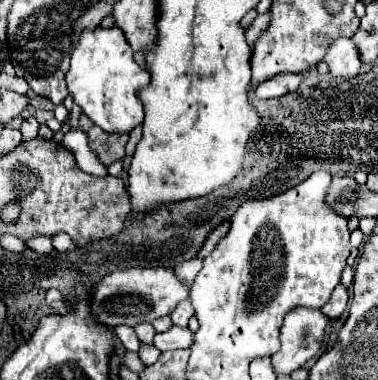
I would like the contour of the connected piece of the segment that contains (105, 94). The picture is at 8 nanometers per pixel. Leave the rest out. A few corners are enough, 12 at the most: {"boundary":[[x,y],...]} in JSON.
{"boundary":[[119,26],[85,30],[65,84],[105,132],[143,124],[149,72]]}

